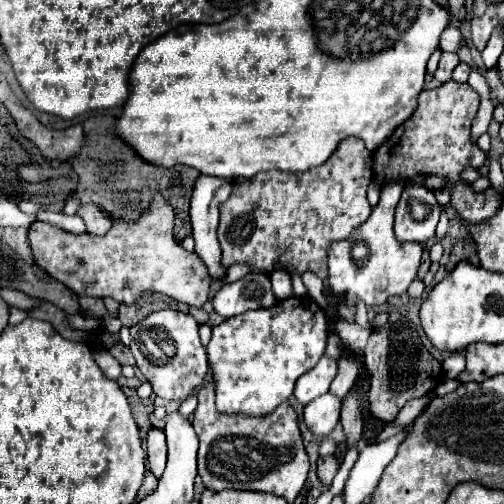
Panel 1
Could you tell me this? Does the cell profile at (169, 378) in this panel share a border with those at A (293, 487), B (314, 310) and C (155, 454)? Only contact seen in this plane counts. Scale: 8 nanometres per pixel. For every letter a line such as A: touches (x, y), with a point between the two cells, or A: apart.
A: touches (202, 384)
B: touches (207, 357)
C: apart

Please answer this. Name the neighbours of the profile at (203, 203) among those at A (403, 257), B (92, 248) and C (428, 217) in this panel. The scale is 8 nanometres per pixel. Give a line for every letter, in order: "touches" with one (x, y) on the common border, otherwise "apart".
A: apart
B: touches (203, 263)
C: apart

